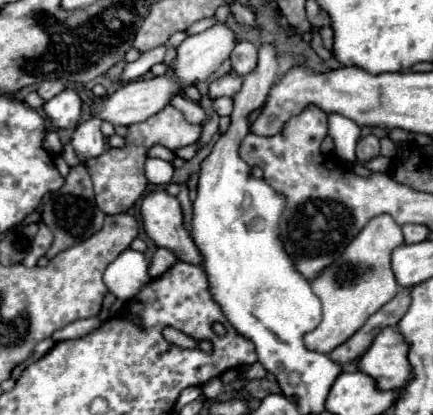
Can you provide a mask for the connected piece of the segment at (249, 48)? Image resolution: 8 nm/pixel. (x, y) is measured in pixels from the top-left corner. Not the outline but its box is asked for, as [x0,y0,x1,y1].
[232,41,258,75]

